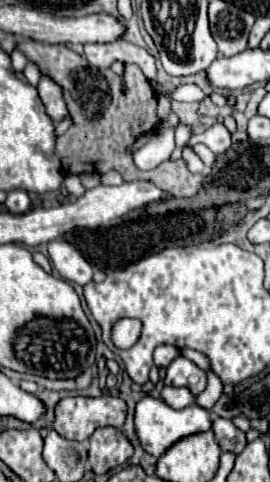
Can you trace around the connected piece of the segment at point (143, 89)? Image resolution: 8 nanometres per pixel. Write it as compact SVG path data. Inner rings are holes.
M20 41L18 49L28 57L28 61L36 61L40 71L52 75L56 83L64 87L64 99L68 103L68 111L74 117L72 127L58 139L56 151L62 157L62 167L66 175L80 173L108 173L116 169L124 181L136 179L152 179L158 187L164 187L172 197L194 197L204 187L202 173L190 173L182 159L166 159L154 171L140 171L132 161L130 147L134 145L138 135L154 133L158 127L158 97L152 91L148 79L142 75L138 65L126 65L124 75L116 75L112 69L96 69L82 55L70 51L64 45L48 45L38 41ZM122 81L128 87L128 93L122 93Z

